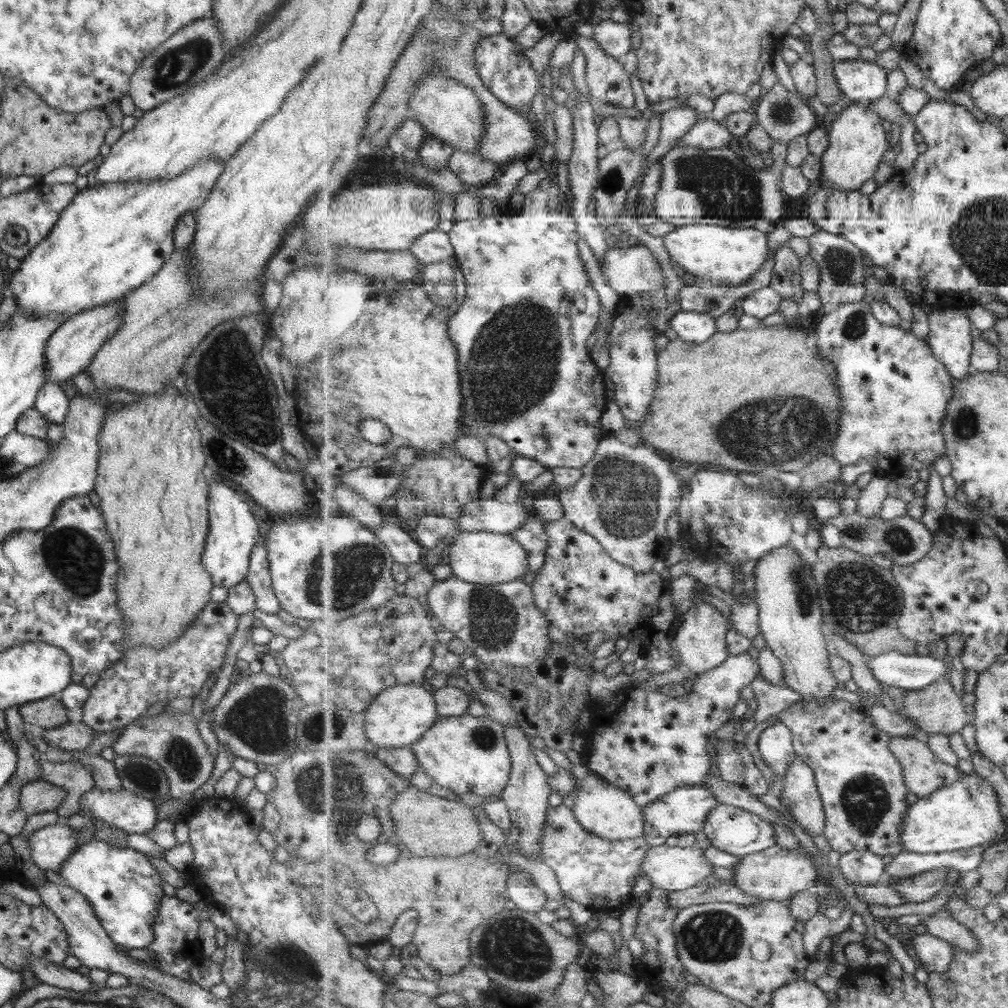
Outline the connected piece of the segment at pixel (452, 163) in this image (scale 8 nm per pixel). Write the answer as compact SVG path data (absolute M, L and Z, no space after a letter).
M455 150L449 159L449 168L468 188L485 184L503 172L504 165L485 160L480 154Z

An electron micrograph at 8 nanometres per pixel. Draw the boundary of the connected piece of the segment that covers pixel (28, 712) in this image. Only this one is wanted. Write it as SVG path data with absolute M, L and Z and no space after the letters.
M52 696L21 704L16 711L23 723L34 724L39 730L54 729L68 721L66 709Z

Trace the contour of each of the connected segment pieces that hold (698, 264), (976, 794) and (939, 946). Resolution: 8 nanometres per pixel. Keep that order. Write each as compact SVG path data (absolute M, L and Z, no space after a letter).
M706 224L675 227L663 237L664 247L680 272L700 282L739 287L757 275L770 257L769 232L758 228L725 228Z
M971 772L963 775L956 783L951 786L941 788L928 797L920 797L913 803L908 810L905 818L905 828L901 834L901 841L906 852L917 854L930 854L937 852L954 852L977 846L994 845L1005 834L1005 814L998 799L993 784L985 780L980 774Z
M929 932L911 935L910 941L926 972L931 974L943 973L950 970L951 962L955 960L953 944L933 936Z

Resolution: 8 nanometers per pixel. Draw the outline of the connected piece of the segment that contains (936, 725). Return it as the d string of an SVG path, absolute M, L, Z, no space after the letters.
M949 679L936 680L921 690L908 691L901 701L902 712L910 716L925 735L961 732L969 720L966 704L955 694Z

